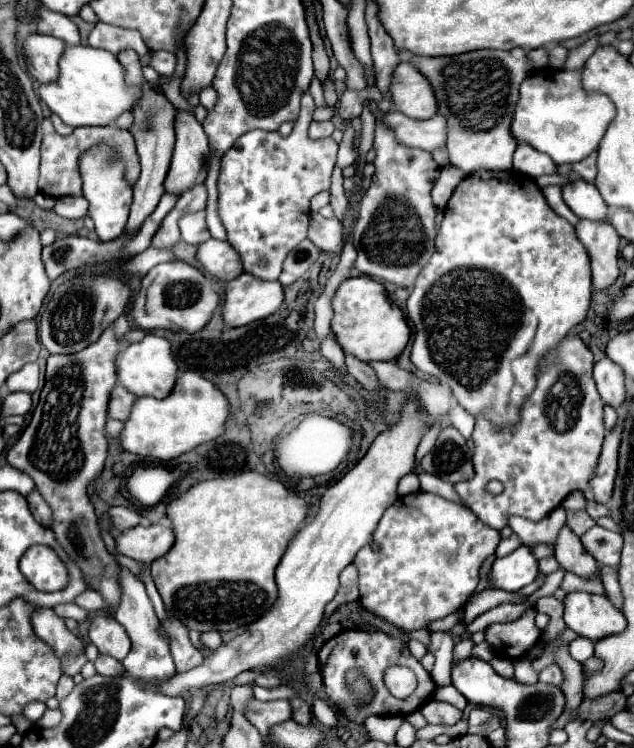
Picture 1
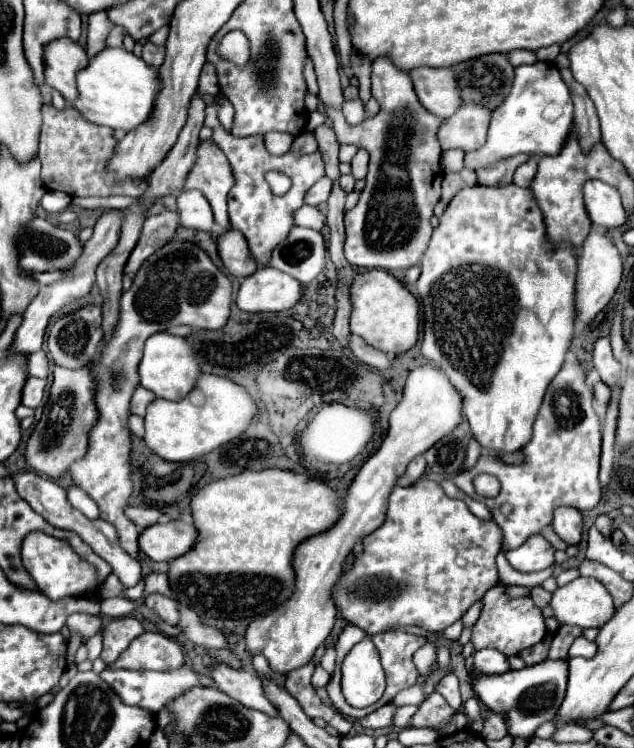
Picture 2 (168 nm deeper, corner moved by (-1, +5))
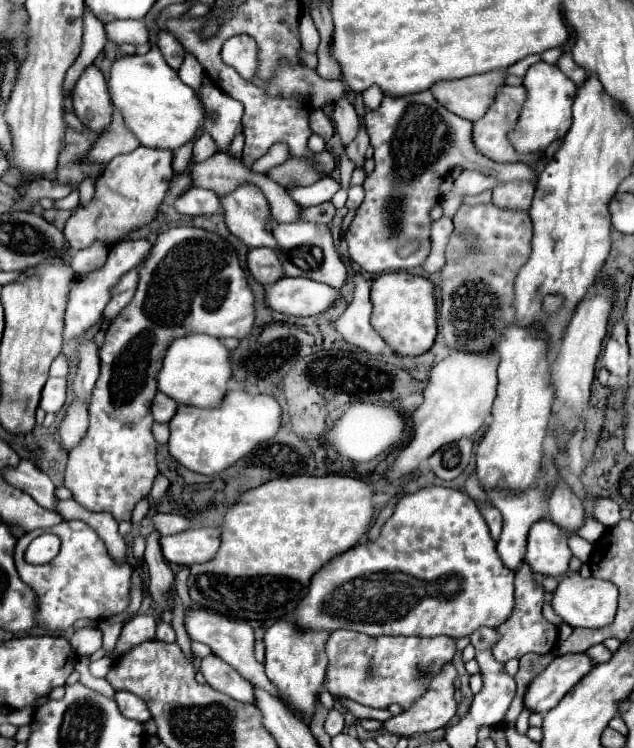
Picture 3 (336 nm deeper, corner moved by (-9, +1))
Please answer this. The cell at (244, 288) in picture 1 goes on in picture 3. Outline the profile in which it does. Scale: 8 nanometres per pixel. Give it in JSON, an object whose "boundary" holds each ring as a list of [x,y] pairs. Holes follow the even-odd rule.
{"boundary":[[[280,278],[266,288],[266,304],[290,316],[316,316],[340,298],[340,290],[310,278]]]}

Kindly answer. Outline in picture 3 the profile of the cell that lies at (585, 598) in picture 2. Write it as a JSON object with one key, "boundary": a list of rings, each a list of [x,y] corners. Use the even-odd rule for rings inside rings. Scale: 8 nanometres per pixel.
{"boundary":[[[570,572],[558,582],[558,588],[552,594],[552,608],[566,624],[572,628],[600,628],[608,626],[612,618],[616,616],[616,602],[618,602],[618,590],[608,580],[600,578],[582,578],[578,572]]]}

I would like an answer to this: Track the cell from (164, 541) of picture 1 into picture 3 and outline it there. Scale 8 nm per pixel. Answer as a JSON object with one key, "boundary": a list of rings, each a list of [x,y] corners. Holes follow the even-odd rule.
{"boundary":[[[192,528],[160,540],[168,562],[192,566],[208,562],[220,548],[220,528]]]}

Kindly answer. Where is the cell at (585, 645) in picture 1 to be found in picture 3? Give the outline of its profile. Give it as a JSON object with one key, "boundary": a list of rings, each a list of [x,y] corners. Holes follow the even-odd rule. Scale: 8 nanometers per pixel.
{"boundary":[[[596,644],[596,646],[592,646],[586,654],[588,654],[596,664],[600,664],[600,662],[608,662],[608,660],[612,658],[612,652],[610,652],[604,644]]]}

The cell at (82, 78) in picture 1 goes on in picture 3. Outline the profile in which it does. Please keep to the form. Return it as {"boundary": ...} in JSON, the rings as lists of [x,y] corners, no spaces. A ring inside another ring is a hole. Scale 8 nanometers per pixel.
{"boundary":[[[158,46],[152,47],[150,52],[144,54],[144,56],[134,54],[134,56],[116,60],[114,66],[112,66],[112,70],[110,70],[108,88],[110,88],[110,96],[112,96],[114,108],[120,108],[120,110],[122,110],[122,116],[124,116],[126,126],[136,134],[136,138],[142,142],[142,146],[148,146],[148,148],[178,150],[180,146],[192,142],[200,130],[204,130],[204,120],[206,120],[206,118],[216,120],[216,114],[208,112],[208,110],[204,108],[204,104],[200,102],[200,98],[196,96],[196,92],[194,92],[190,86],[186,86],[186,84],[178,78],[178,72],[172,70],[172,68],[164,62],[164,56],[160,54]]]}

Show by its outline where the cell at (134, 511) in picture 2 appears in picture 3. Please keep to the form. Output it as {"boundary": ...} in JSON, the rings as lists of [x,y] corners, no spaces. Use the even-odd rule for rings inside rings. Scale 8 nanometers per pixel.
{"boundary":[[[156,514],[156,516],[152,516],[152,520],[154,520],[154,524],[162,536],[180,534],[192,526],[188,518],[178,516],[178,514]]]}

